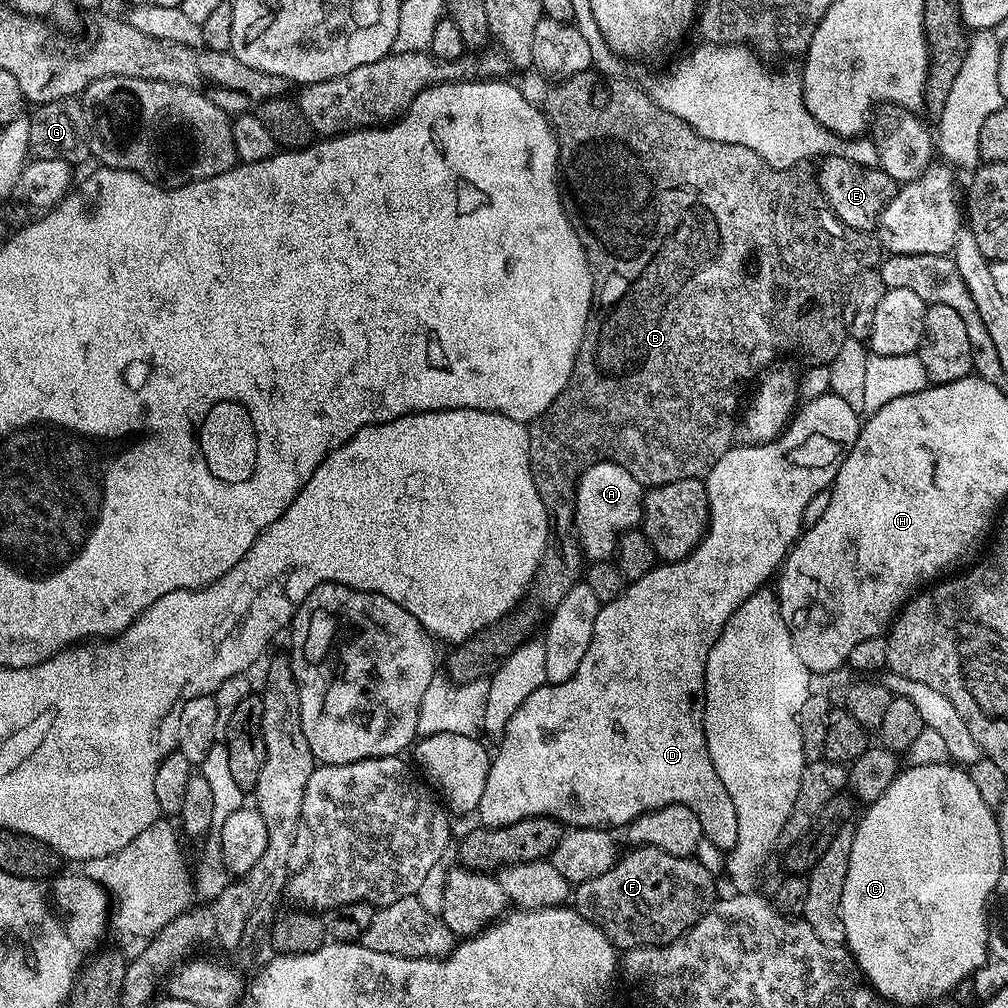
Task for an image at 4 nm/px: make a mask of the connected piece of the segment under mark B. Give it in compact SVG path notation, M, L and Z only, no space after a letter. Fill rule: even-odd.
M589 70L587 72L579 72L573 76L567 76L566 79L553 83L552 89L548 92L548 97L542 103L542 111L548 117L548 123L552 125L552 131L556 133L556 145L560 151L560 163L558 165L558 176L562 181L562 199L566 205L568 220L574 226L574 230L578 234L578 238L584 247L584 253L588 259L588 265L592 271L592 290L594 299L592 301L592 313L588 316L588 325L584 331L584 337L580 343L580 349L576 355L574 362L574 370L571 378L568 379L568 385L562 390L562 394L558 394L558 398L554 398L554 402L550 402L550 406L537 418L527 425L528 441L530 442L530 450L528 451L528 461L532 467L532 477L534 478L534 486L538 486L542 502L546 506L551 523L556 524L560 528L571 529L574 524L574 493L576 490L576 482L581 474L590 466L594 466L603 460L614 462L618 466L622 466L626 470L630 470L630 474L634 474L634 478L643 482L648 486L657 484L665 484L666 482L678 482L682 478L694 478L699 480L707 477L708 471L714 466L714 462L718 462L718 458L722 458L722 454L726 454L728 448L733 447L732 431L737 431L738 428L738 413L742 408L742 400L740 404L740 395L744 392L744 384L751 385L773 363L772 360L779 354L783 348L797 348L802 355L809 361L812 366L827 366L832 363L834 358L838 358L838 350L842 350L842 342L846 339L844 330L844 289L854 278L854 274L858 274L867 268L876 268L882 260L882 249L880 241L876 239L872 232L859 232L850 226L846 226L836 217L834 210L830 210L830 206L824 200L824 195L820 193L820 183L817 182L813 169L808 166L797 166L795 168L771 168L759 158L753 158L746 146L738 146L730 142L714 142L710 138L706 138L702 134L695 132L689 124L682 122L682 118L678 118L673 112L667 108L658 106L649 98L647 91L643 87L639 88L636 84L631 84L628 80L623 80L620 76L603 76L597 70Z

